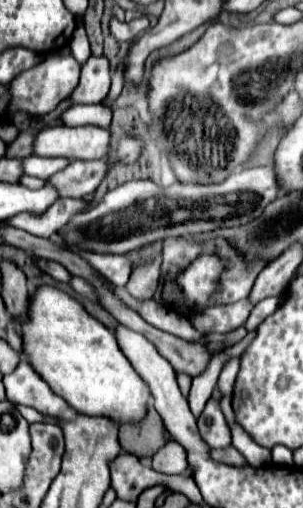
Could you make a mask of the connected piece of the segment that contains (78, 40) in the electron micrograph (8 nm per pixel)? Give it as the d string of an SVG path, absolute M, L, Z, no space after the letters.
M78 23L71 41L70 49L73 57L82 66L90 57L91 48L83 23Z

